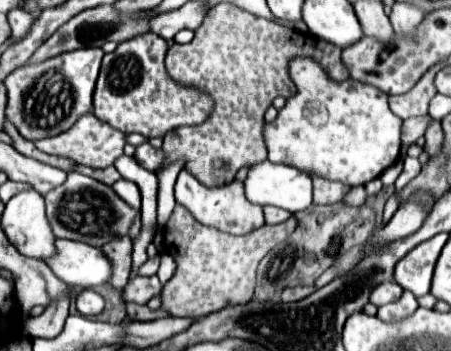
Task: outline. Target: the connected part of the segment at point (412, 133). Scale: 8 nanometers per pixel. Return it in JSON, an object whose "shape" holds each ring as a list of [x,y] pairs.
{"shape":[[[428,115],[426,117],[414,117],[414,119],[404,119],[402,123],[402,143],[404,145],[412,145],[412,143],[416,143],[416,139],[418,137],[422,137],[424,135],[424,131],[426,131],[426,125],[428,125]]]}

